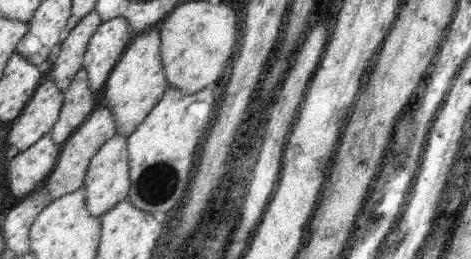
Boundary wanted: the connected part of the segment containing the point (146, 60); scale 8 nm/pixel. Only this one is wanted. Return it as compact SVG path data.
M159 28L135 36L110 75L108 86L105 88L105 99L107 107L117 120L118 132L123 137L128 138L138 130L169 90L169 82L161 60L161 44Z

